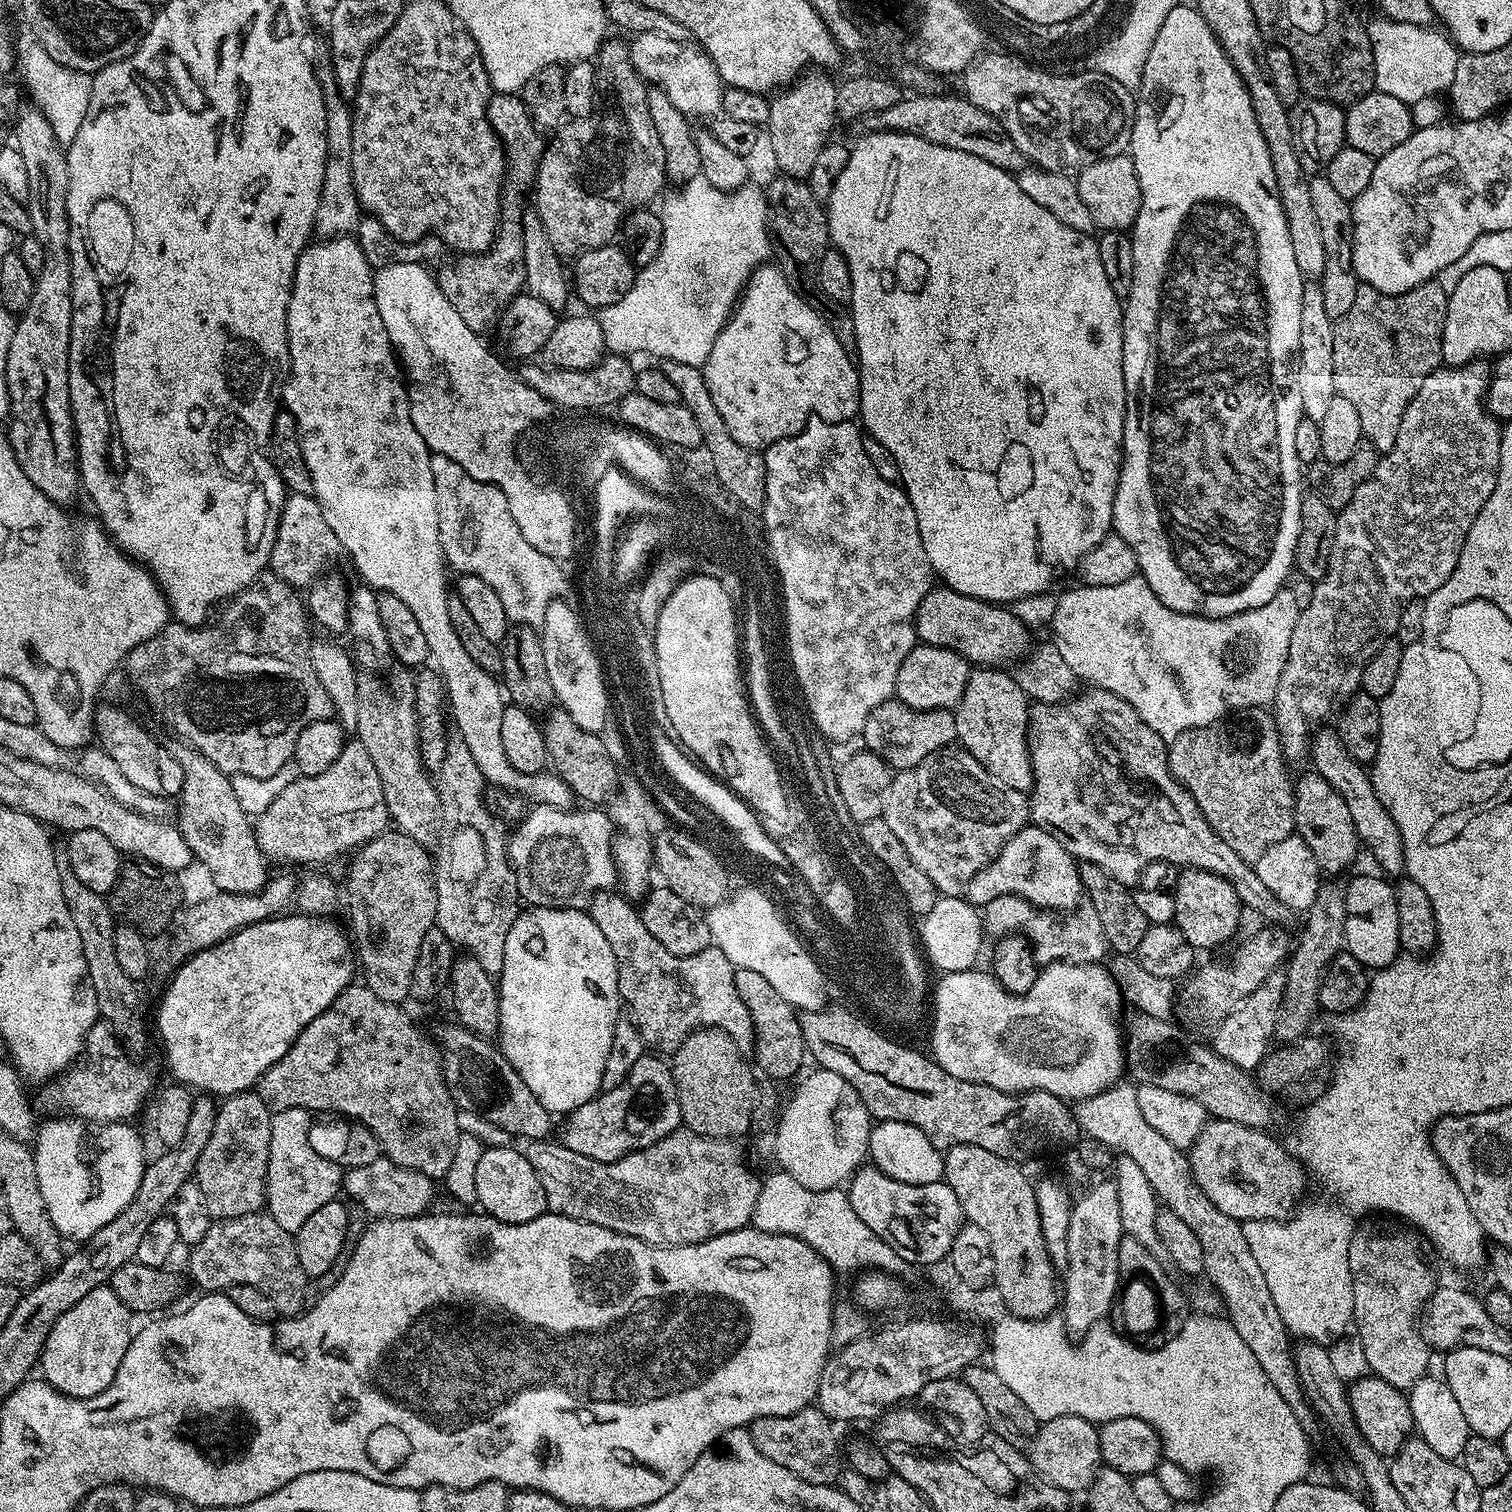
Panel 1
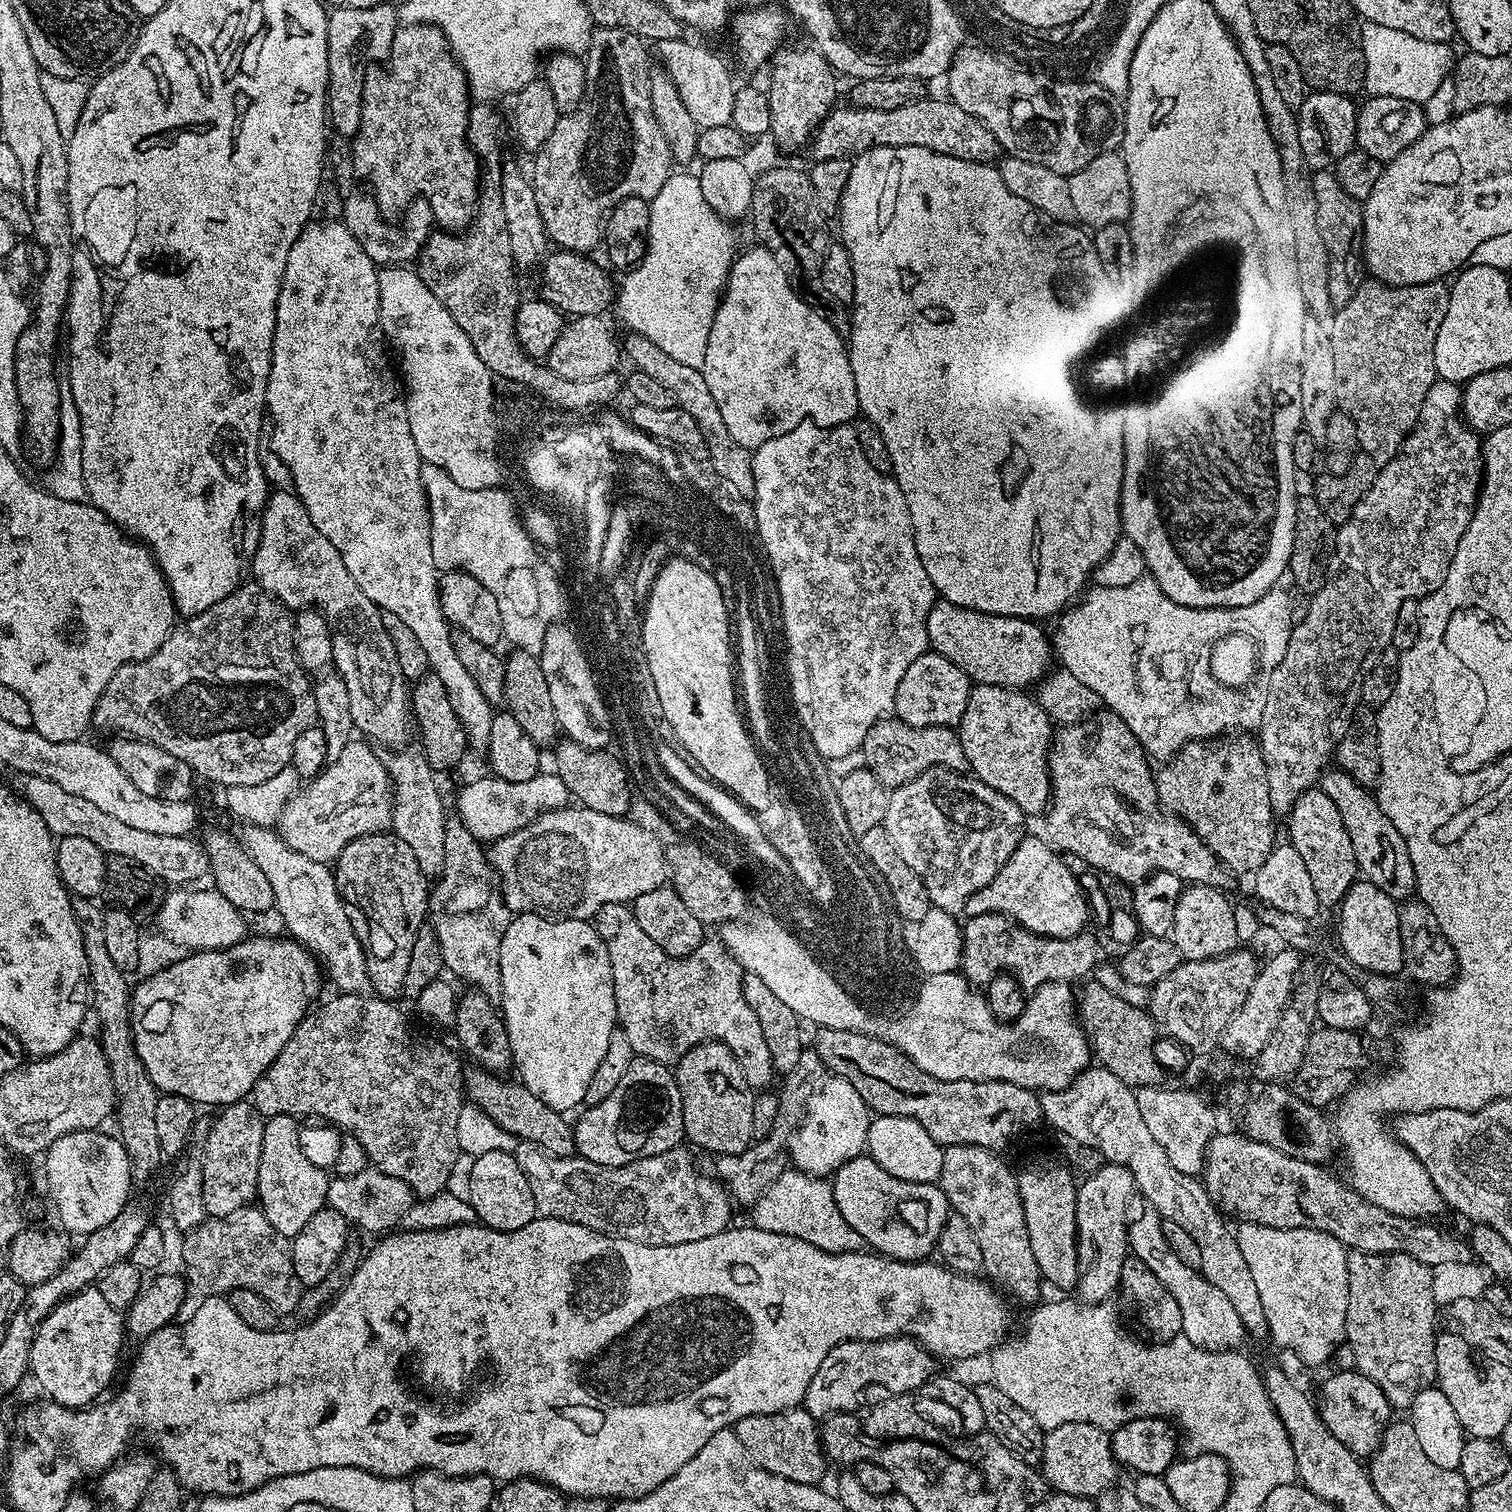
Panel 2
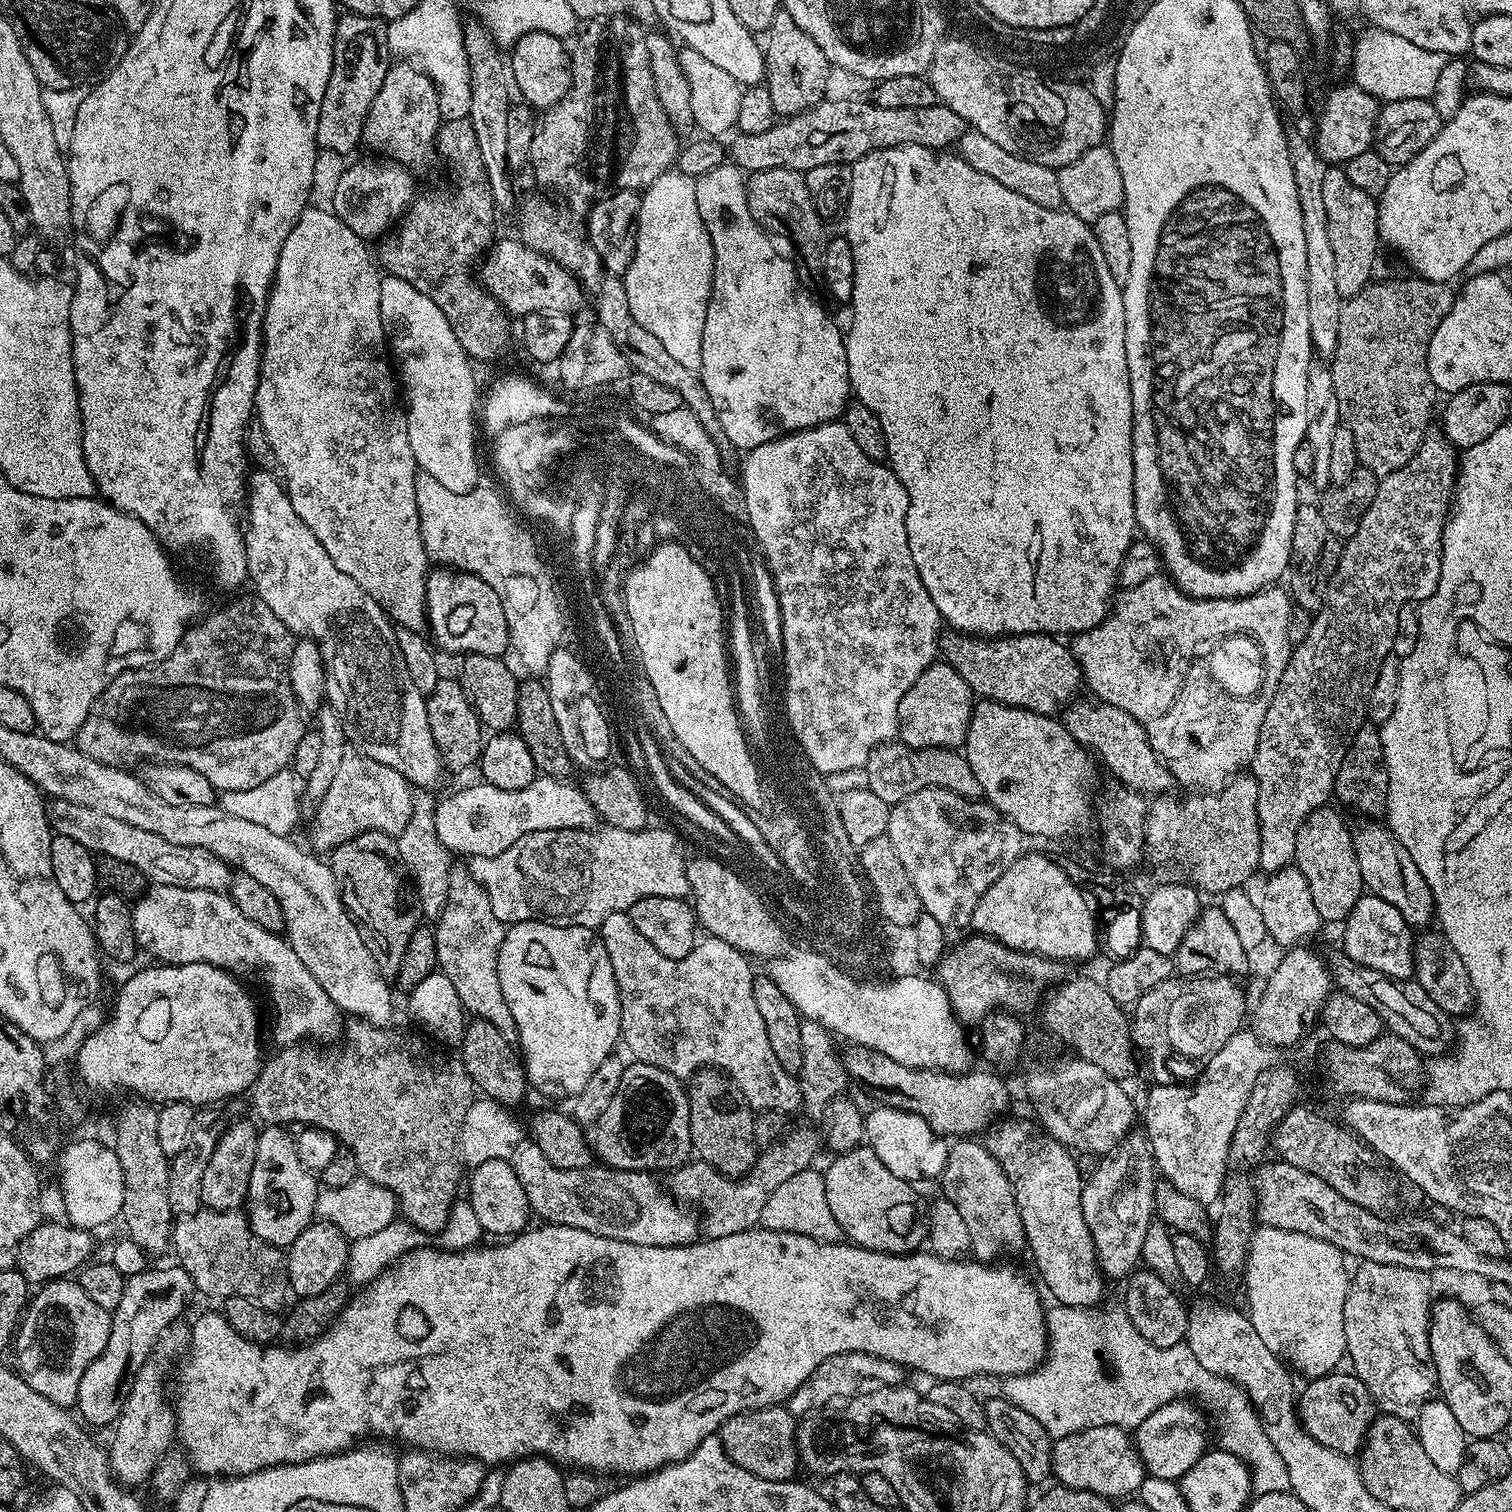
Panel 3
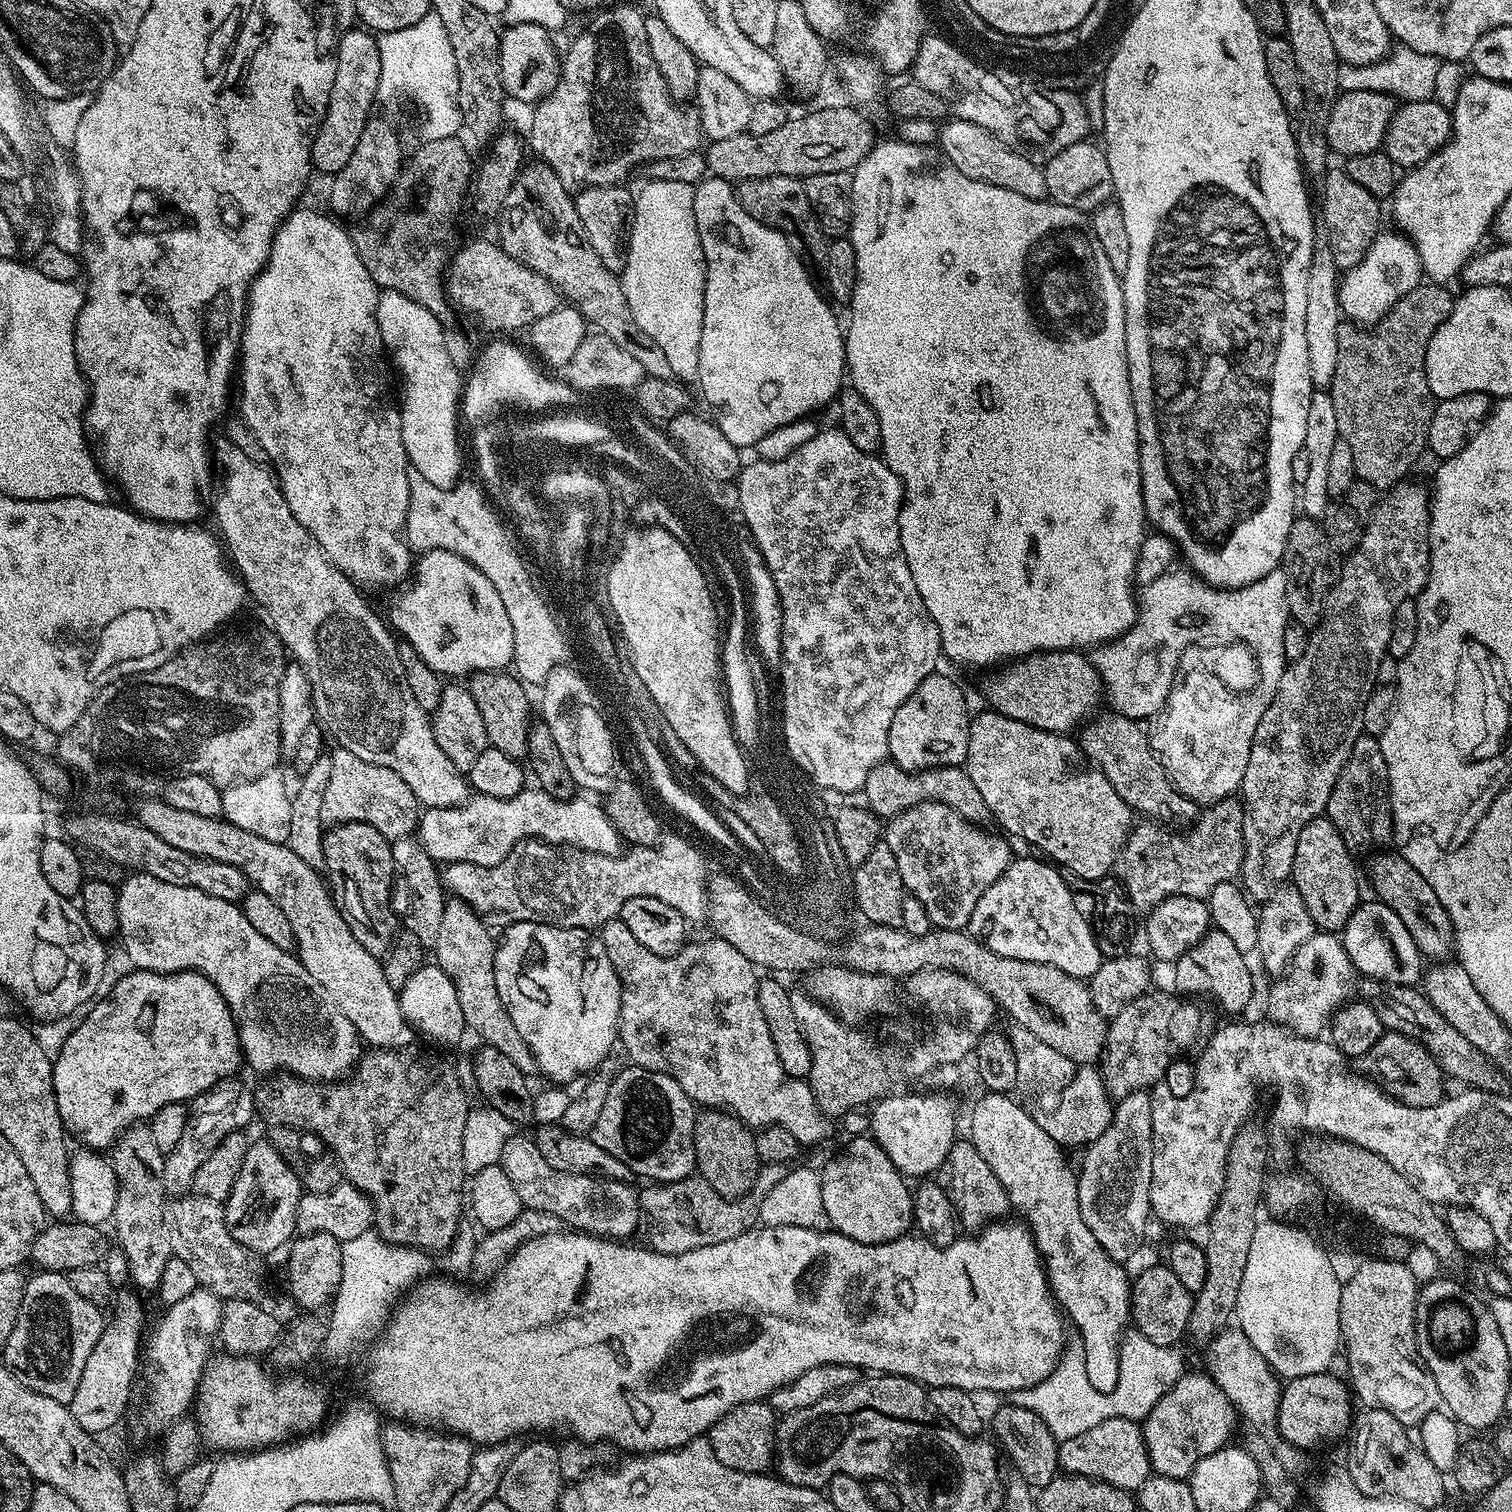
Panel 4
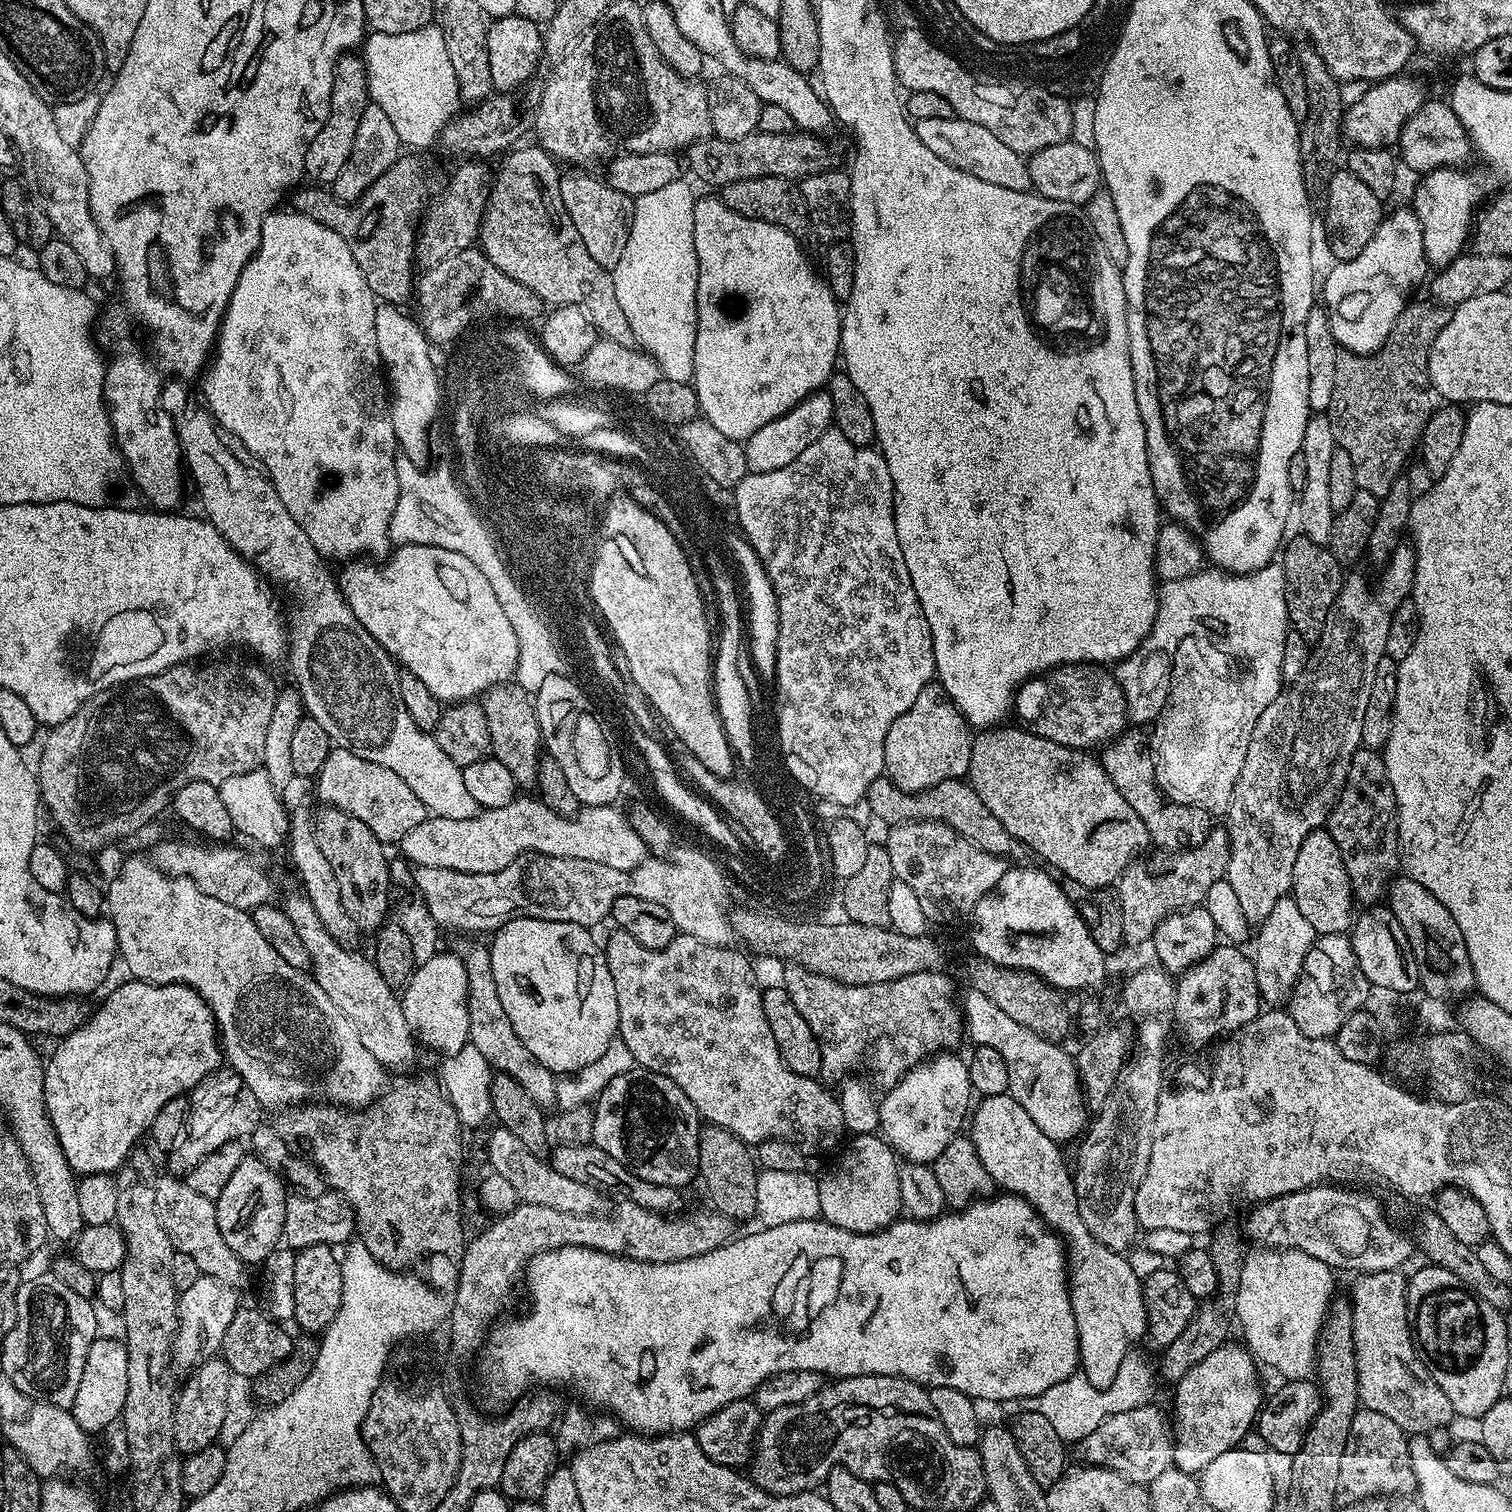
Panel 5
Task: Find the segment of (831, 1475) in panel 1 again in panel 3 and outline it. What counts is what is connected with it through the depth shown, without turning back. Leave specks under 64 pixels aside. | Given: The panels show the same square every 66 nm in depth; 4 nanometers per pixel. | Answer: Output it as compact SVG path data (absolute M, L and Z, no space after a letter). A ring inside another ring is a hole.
M787 1406L755 1408L731 1416L720 1427L718 1435L722 1446L728 1451L728 1457L738 1466L750 1470L750 1474L767 1480L790 1480L797 1475L795 1472L798 1469L797 1423L797 1417Z

